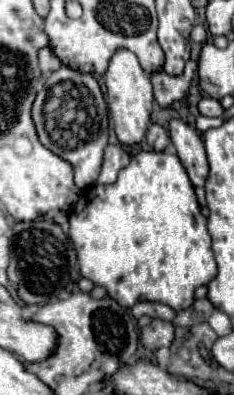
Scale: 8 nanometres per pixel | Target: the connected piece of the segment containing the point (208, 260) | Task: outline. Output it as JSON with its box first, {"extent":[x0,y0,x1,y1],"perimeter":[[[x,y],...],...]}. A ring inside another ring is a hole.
{"extent":[69,150,217,312],"perimeter":[[[147,150],[147,152],[139,152],[131,158],[129,166],[123,168],[119,172],[119,178],[115,184],[111,186],[91,186],[85,190],[85,206],[83,206],[83,194],[79,198],[79,202],[73,206],[71,210],[71,216],[69,216],[69,238],[77,250],[77,258],[79,258],[79,270],[81,270],[81,276],[89,278],[93,284],[97,286],[103,286],[107,288],[109,292],[109,298],[115,298],[115,302],[119,302],[121,306],[127,306],[131,308],[135,302],[139,300],[155,300],[155,302],[163,302],[167,306],[171,306],[175,312],[181,312],[185,308],[189,308],[195,300],[195,288],[197,286],[203,286],[203,284],[209,284],[215,274],[217,274],[217,262],[215,262],[215,256],[213,256],[213,250],[211,250],[211,236],[207,232],[207,220],[205,216],[201,214],[201,208],[197,204],[197,198],[195,198],[195,192],[193,192],[193,186],[189,182],[189,176],[181,164],[181,160],[173,154],[167,154],[167,152],[155,152],[155,150]]]}

